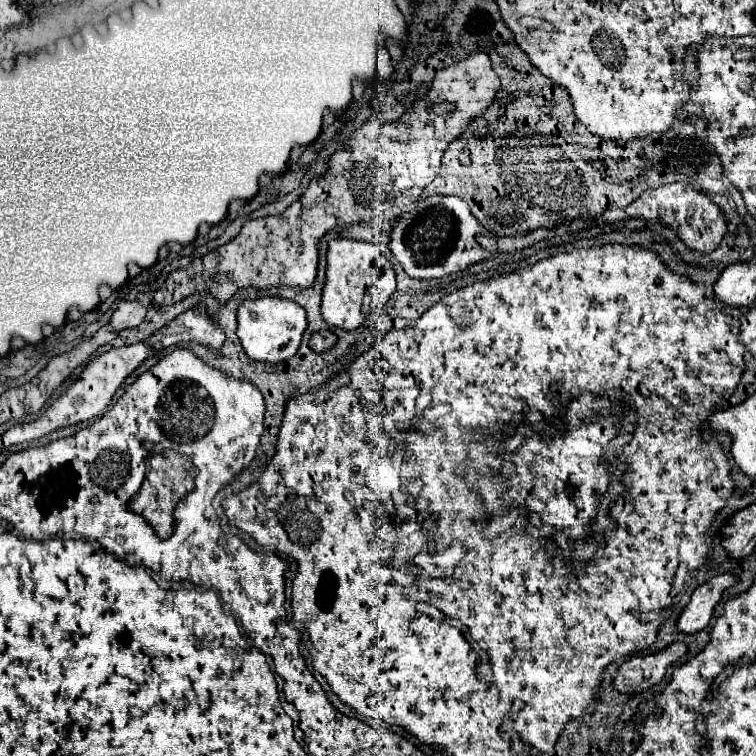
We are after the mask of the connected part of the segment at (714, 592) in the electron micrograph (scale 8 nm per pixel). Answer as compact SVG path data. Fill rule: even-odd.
M718 575L714 579L710 579L706 585L700 585L694 593L690 603L684 607L684 611L680 613L678 621L676 621L676 629L680 633L696 633L702 631L710 619L712 619L712 611L716 607L716 603L722 597L722 591L736 585L736 577L734 575Z

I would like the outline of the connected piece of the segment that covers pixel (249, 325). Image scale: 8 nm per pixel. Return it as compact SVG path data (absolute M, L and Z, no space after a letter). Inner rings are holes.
M262 297L254 301L244 301L238 309L238 337L246 355L254 361L280 363L296 355L302 335L306 331L306 313L304 309L280 297Z

